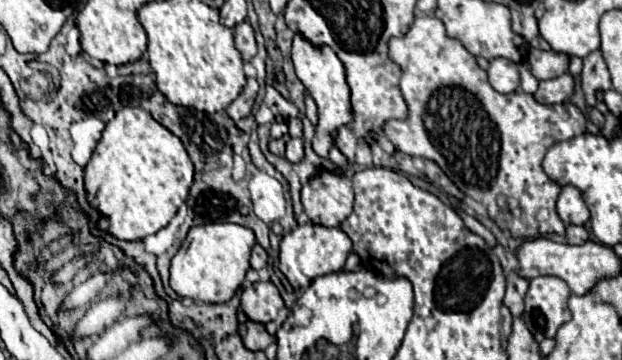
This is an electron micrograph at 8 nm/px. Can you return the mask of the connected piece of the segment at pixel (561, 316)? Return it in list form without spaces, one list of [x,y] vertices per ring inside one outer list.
[[[540,276],[530,280],[522,318],[538,342],[544,338],[554,338],[556,330],[570,320],[568,298],[568,284],[556,276]]]

